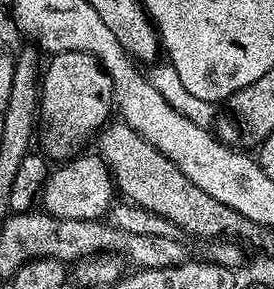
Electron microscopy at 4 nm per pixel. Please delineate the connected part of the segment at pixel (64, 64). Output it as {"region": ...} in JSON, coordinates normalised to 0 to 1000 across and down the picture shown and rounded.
{"region":[[[299,176],[208,183],[179,211],[190,215],[179,225],[172,215],[146,287],[139,405],[153,443],[139,488],[161,498],[153,529],[164,547],[230,564],[296,526],[292,498],[321,471],[365,460],[398,429],[416,391],[409,277],[350,201]]]}

